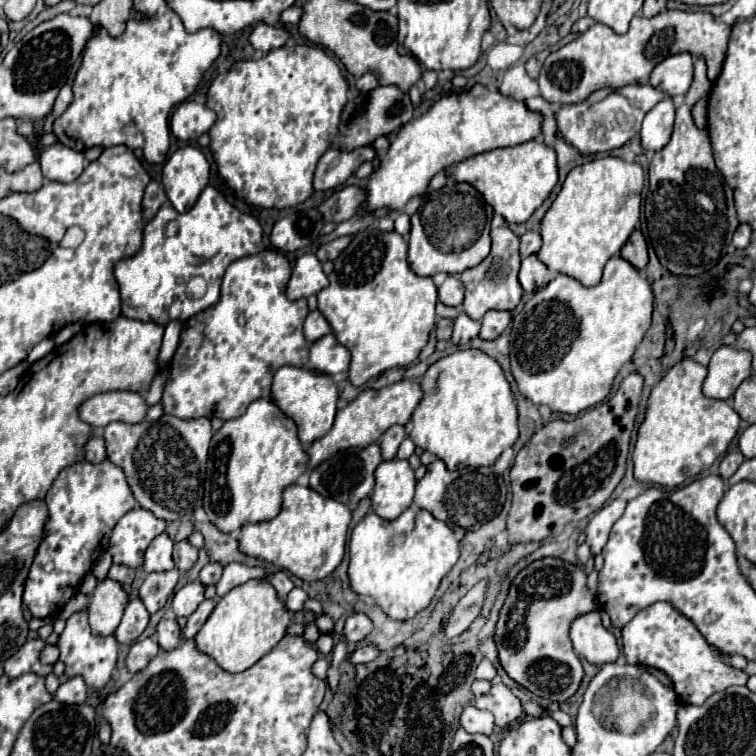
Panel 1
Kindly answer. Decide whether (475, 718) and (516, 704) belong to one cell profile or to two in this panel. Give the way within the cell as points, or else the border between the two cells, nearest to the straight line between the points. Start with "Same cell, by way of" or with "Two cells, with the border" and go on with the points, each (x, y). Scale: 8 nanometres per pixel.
Two cells, with the border (473, 704), (478, 709), (483, 709), (486, 711), (490, 711), (490, 713), (492, 713), (492, 715), (495, 717), (496, 729)

